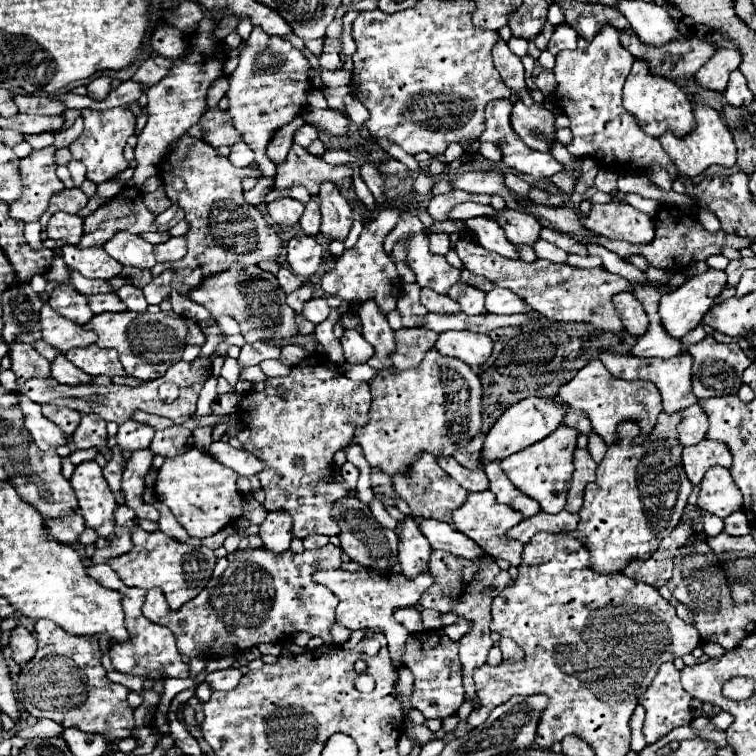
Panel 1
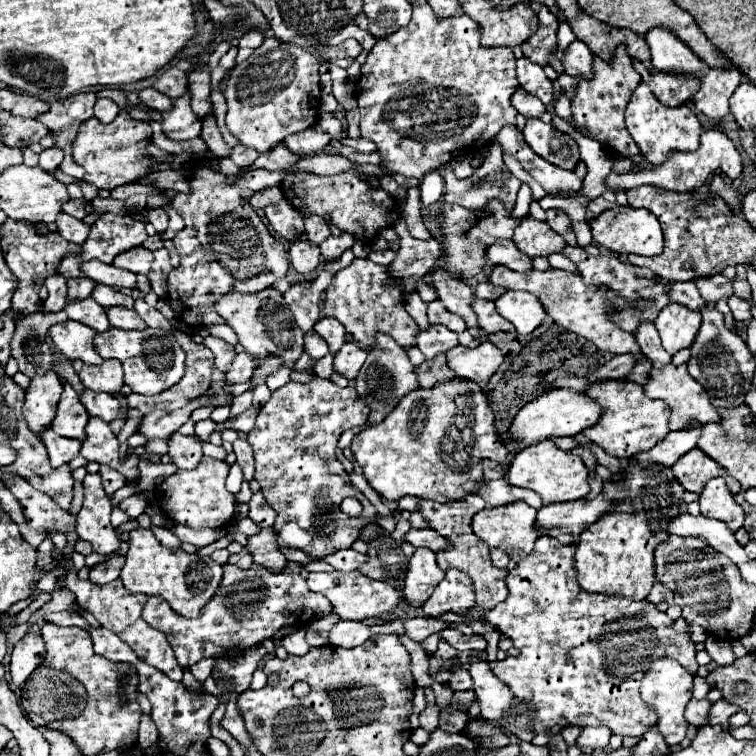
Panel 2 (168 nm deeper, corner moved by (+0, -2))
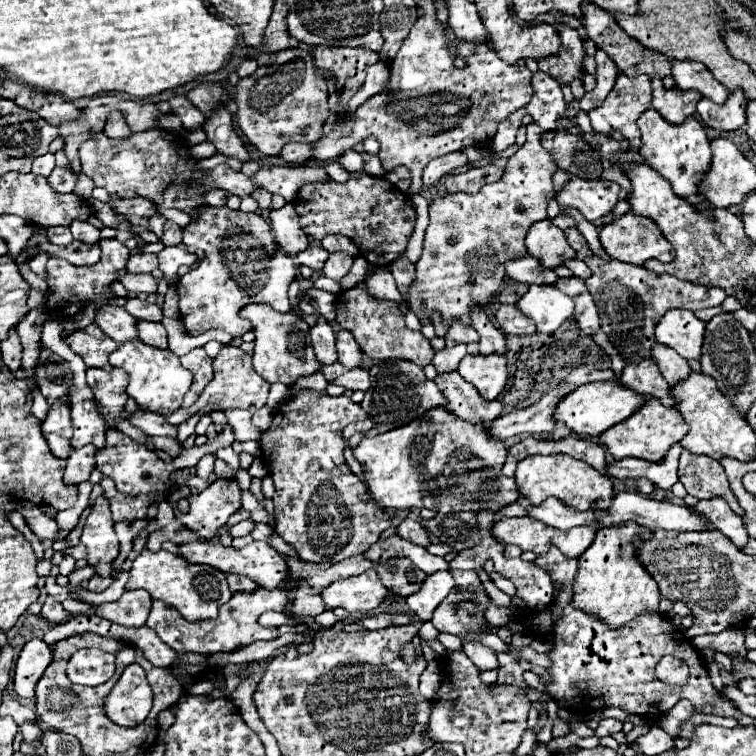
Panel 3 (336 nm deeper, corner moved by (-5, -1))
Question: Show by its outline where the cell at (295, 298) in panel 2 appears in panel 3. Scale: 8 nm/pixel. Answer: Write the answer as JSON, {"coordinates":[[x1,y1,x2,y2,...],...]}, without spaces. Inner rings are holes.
{"coordinates":[[320,316,318,324,310,330,310,334,312,334,312,346,314,346,318,362,334,364,338,360,338,354,336,354,336,336,332,326]]}

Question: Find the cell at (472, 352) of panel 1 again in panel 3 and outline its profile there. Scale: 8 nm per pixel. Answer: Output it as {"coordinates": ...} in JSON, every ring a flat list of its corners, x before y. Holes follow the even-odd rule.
{"coordinates":[[466,356,458,368,460,376,470,382,486,400,496,400,508,382,506,358,492,356]]}

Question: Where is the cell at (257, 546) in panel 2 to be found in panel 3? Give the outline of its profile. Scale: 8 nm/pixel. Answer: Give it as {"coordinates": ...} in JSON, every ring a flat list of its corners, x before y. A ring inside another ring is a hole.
{"coordinates":[[186,542,186,544,178,544,180,548,180,556,186,558,188,562,194,562,194,564,206,564,206,566,212,566,216,570,222,570,222,572,232,572,232,574,242,574,242,576,248,576,252,578,258,586,266,588,266,590,274,590,278,588,284,578,286,578,286,560,282,558,282,554,278,554,270,544,266,542,252,542,240,550,236,548,226,548,222,544,204,544,204,542]]}

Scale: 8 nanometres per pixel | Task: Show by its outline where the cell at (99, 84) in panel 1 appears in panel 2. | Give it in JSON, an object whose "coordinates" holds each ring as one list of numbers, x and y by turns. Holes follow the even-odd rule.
{"coordinates":[[97,99,95,103,95,117,101,121,101,123,109,123,117,117,119,113,119,107,115,101,111,99]]}

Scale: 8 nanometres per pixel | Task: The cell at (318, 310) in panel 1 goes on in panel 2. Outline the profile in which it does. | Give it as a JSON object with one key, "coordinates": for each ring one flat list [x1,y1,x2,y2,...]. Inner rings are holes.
{"coordinates":[[321,317,321,319,317,321,315,331,327,341,329,351,331,351,333,355,335,355,335,353,341,349,341,345,345,343,345,327,341,327,341,323,337,323,337,319,333,319,333,317]]}

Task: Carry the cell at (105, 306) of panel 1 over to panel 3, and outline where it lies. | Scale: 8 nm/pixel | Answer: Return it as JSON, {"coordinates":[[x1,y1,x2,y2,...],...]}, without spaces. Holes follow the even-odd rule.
{"coordinates":[[138,322,138,332,140,332,140,340,146,342,148,346,166,350,168,348,168,340,166,340,166,330,162,324,158,322]]}

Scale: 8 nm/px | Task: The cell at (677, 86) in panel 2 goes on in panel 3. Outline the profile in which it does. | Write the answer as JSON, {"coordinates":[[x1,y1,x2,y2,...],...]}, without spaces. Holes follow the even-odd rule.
{"coordinates":[[660,78,652,80,652,108,658,110,670,124,682,124,688,116,692,116,700,98,702,96,694,90,664,90]]}

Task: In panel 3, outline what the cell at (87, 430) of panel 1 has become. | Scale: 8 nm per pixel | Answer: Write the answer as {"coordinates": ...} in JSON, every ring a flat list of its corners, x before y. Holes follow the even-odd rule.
{"coordinates":[[110,428,106,432,106,448,96,452,96,468,104,476,114,480,118,492,122,492,124,496,138,496,138,494,146,494,146,492,158,492,158,490,172,488,172,484,170,484,170,474,174,472,172,462,164,462,162,458,158,458,156,452,134,442,132,438,128,438,126,434,122,434,116,428]]}

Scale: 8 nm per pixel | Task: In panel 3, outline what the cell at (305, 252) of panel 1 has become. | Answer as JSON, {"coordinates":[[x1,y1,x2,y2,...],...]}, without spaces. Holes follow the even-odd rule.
{"coordinates":[[314,244,314,246,310,246,308,250,304,250,302,254,298,254,296,258,298,258,298,262,300,262,302,266,308,266,308,268,312,268,314,272,318,272,318,270,322,270,322,266,324,266,324,262,326,262,328,256,330,256,328,250,324,250,320,244]]}

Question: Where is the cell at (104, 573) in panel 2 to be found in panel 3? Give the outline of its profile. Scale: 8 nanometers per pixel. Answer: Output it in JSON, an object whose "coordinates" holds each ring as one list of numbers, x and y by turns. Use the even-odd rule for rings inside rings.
{"coordinates":[[92,576,92,578,88,580,88,584,86,584,86,590,90,590,90,592,102,592,102,590,106,590,106,588,112,584,112,580,114,580,114,578]]}

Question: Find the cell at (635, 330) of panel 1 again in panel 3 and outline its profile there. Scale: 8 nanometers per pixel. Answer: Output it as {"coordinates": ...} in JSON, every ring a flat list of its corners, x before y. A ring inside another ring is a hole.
{"coordinates":[[656,344,652,352,654,352,654,360,660,368,660,374,666,378,666,382,670,386,676,386,678,382,682,382,692,372,688,362,684,358,680,358,672,348]]}

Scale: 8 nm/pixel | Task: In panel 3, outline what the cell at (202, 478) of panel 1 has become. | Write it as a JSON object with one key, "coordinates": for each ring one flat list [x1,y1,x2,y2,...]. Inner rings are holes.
{"coordinates":[[218,478,216,482,212,482,212,484,210,484,206,490,202,490,200,494,192,494,188,488,176,488,176,490,172,490,172,492,168,494,168,502,170,502,170,506,174,508,174,514,176,514,176,518,182,522,184,528,196,532,198,538,202,538,202,540,210,540,210,538,216,536,218,528,224,526,224,524,228,522,228,518,240,508,240,488,238,488,238,482,236,482,236,480,222,480,222,478],[182,498,186,498,188,504,190,504,188,512,182,512,182,510,178,508,178,502,180,502]]}

